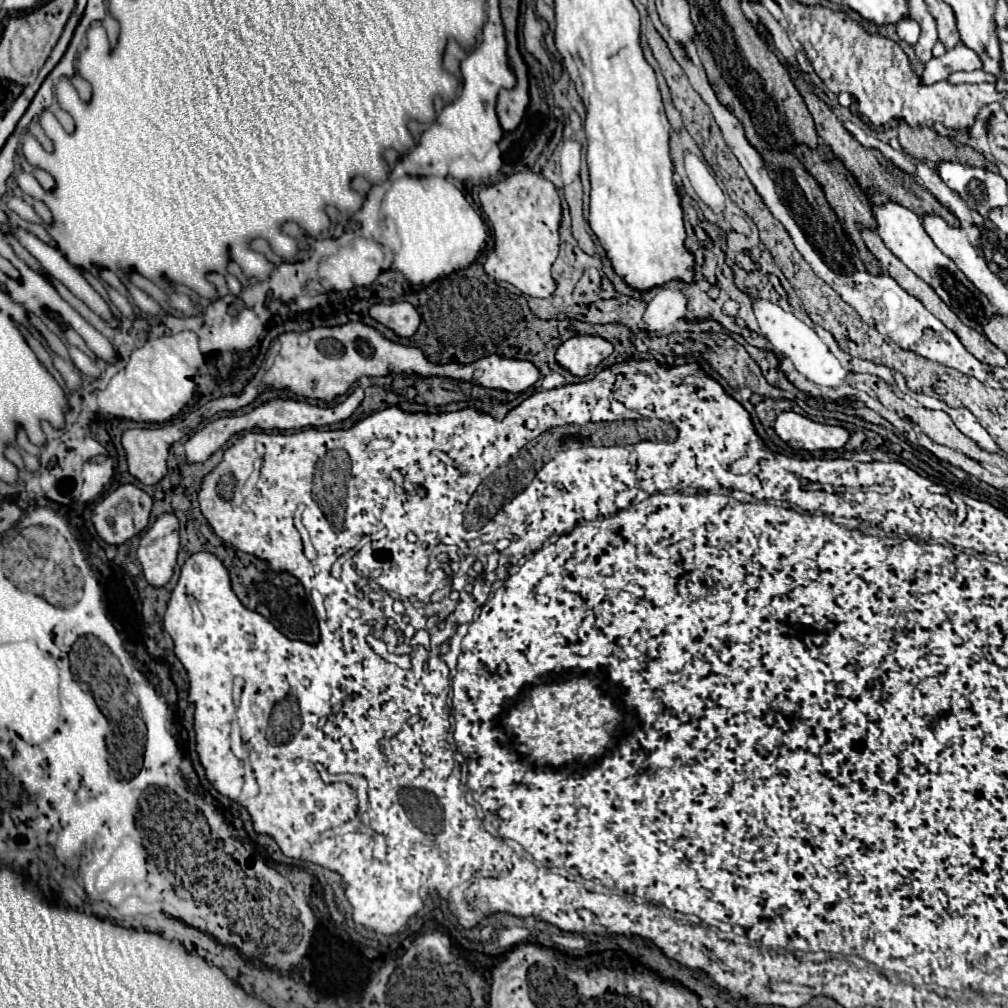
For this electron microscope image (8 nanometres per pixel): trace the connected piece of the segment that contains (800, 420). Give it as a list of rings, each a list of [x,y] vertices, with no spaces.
[[[792,410],[782,412],[774,422],[776,434],[792,448],[802,450],[838,450],[850,440],[850,432],[842,426],[828,426],[800,416]]]

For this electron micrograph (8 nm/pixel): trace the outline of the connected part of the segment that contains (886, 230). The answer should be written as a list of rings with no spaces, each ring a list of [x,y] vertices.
[[[886,200],[882,204],[874,204],[870,202],[872,206],[872,214],[876,218],[876,232],[878,236],[882,238],[882,242],[892,250],[894,256],[898,256],[914,274],[918,274],[924,282],[928,282],[934,292],[942,298],[942,302],[946,302],[958,316],[964,324],[976,328],[978,332],[982,332],[982,326],[990,320],[990,316],[996,312],[994,306],[988,302],[988,298],[962,274],[962,270],[958,270],[958,266],[954,266],[954,262],[950,258],[946,258],[946,254],[942,254],[932,238],[926,234],[926,230],[922,228],[922,222],[920,218],[900,206],[898,202],[892,202],[892,200]]]

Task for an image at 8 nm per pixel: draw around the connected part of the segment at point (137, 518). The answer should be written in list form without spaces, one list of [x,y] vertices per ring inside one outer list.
[[[122,484],[98,502],[92,522],[108,544],[124,544],[148,526],[152,498],[134,484]]]

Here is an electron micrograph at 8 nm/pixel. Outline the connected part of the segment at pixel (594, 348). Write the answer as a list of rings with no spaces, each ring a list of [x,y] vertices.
[[[574,336],[556,350],[556,360],[574,376],[586,376],[608,358],[612,350],[612,344],[600,336]]]

